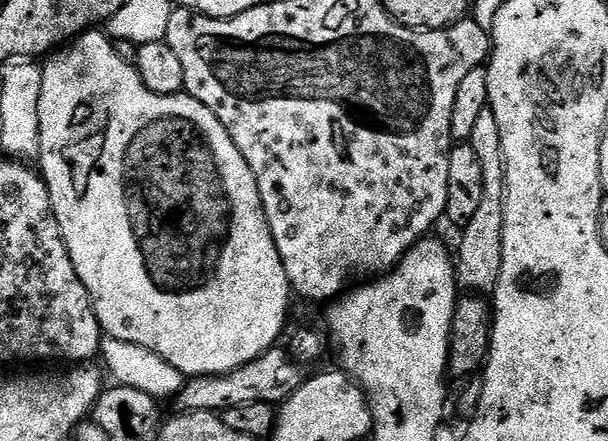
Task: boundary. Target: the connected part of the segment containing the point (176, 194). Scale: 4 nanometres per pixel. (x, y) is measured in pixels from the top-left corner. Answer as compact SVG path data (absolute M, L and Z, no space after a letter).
M102 30L83 32L70 45L56 50L46 63L42 68L37 167L47 182L53 213L69 257L77 269L77 277L81 277L85 289L91 294L99 326L112 339L156 351L184 377L224 375L236 371L276 346L287 323L287 302L293 299L291 282L287 280L285 265L281 265L281 253L277 253L273 233L267 224L253 169L249 169L245 157L241 157L241 149L233 145L233 137L229 137L225 125L221 125L221 121L217 121L217 117L213 117L213 113L209 113L209 109L192 95L158 95L145 89L139 72L117 57L111 36Z

